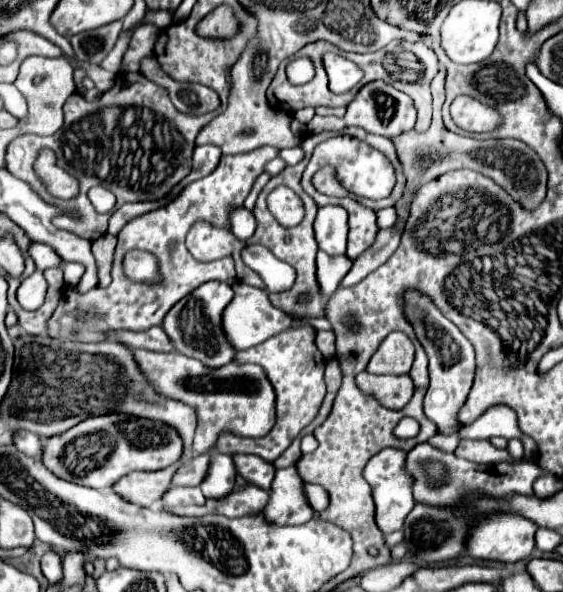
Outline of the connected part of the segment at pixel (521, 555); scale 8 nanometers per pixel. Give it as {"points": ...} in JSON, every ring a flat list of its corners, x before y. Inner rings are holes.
{"points":[[493,515,487,519,481,519,475,523,469,541,467,541,467,553,475,559,483,561,501,561,501,563,515,563,521,559,527,559,531,551,535,549,535,523,519,517,519,515]]}

